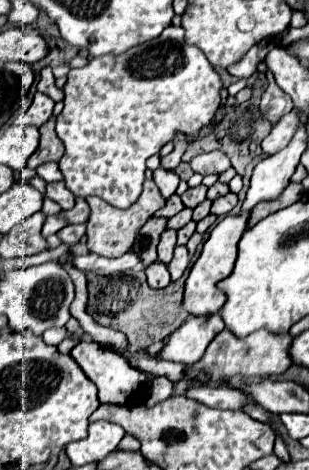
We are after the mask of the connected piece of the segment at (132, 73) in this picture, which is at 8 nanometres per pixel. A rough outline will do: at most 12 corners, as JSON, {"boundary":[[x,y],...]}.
{"boundary":[[170,25],[70,69],[56,133],[78,197],[130,207],[222,81]]}

